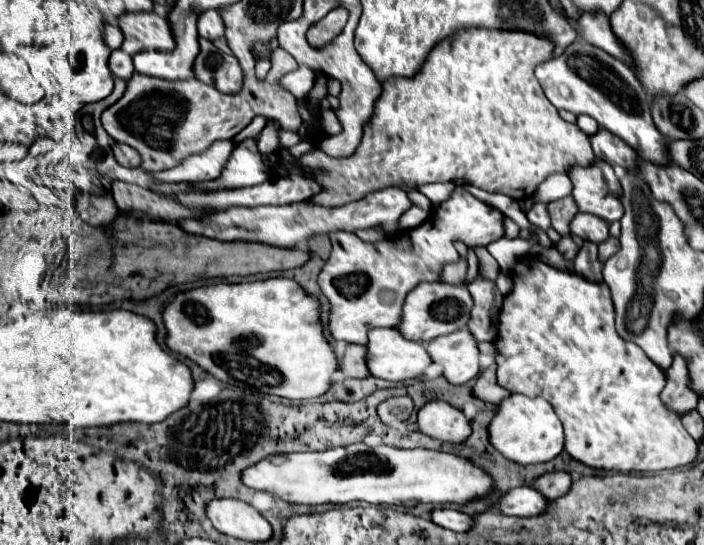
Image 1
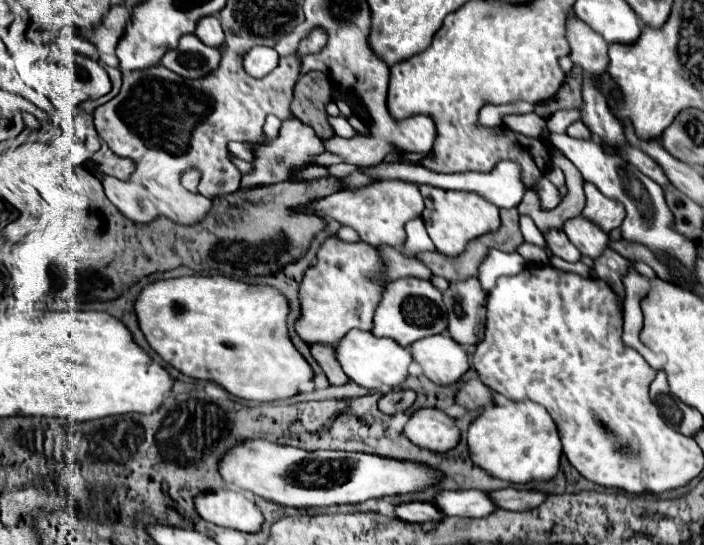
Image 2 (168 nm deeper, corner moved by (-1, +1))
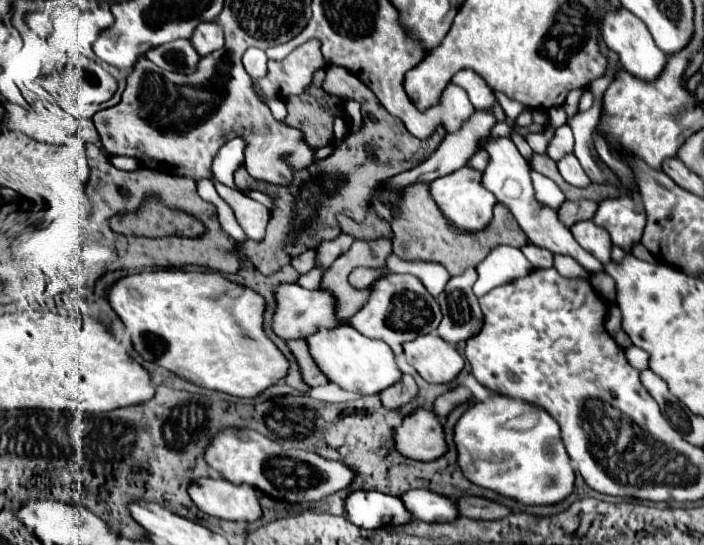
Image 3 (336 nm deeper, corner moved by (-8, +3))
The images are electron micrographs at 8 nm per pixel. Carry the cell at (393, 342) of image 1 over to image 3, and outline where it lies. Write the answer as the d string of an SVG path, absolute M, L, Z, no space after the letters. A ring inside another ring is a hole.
M337 326L333 330L321 328L317 334L307 338L309 352L315 358L317 366L327 374L331 382L341 386L349 392L361 392L361 394L379 394L381 390L397 384L401 380L401 368L397 364L397 358L393 350L381 340L373 340L357 332L353 326Z

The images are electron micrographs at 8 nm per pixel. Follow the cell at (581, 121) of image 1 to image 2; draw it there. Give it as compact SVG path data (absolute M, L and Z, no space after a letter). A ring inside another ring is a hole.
M581 120L576 121L567 129L567 134L574 138L586 139L591 136L590 131Z

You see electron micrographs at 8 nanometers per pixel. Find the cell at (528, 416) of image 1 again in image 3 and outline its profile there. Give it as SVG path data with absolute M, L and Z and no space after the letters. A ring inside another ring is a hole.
M489 396L485 402L475 402L457 422L455 426L455 444L459 452L459 466L463 474L473 482L483 488L495 490L503 496L515 498L523 504L557 504L563 498L567 498L573 492L573 482L575 482L575 472L571 468L571 460L567 456L567 450L561 442L561 430L557 422L544 410L537 409L527 402L507 398L507 396ZM537 410L539 422L530 429L529 432L517 432L509 428L509 420L521 416L523 412L533 412Z

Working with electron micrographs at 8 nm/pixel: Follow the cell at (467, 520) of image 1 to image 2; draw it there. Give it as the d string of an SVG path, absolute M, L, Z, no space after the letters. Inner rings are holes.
M406 502L398 504L394 508L394 516L404 522L430 522L430 520L442 520L444 516L438 516L436 508L428 502Z

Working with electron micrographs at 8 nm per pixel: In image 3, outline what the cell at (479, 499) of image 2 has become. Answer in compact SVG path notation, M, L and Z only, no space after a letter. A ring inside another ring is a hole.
M409 490L401 500L413 518L423 522L453 522L459 518L457 508L453 506L455 498L441 498L431 490Z

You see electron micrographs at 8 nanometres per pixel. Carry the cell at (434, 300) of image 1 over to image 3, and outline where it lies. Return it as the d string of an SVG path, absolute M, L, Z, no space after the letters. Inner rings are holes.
M387 274L375 284L375 290L367 304L349 320L349 324L361 334L369 338L379 338L391 346L391 350L399 356L403 352L403 344L417 338L419 334L435 332L441 324L441 308L435 296L431 296L423 282L411 274Z

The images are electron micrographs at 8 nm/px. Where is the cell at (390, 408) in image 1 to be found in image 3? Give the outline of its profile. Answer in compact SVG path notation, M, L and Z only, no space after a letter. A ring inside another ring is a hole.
M403 374L403 378L397 384L389 386L379 396L381 396L381 402L385 408L401 408L407 402L411 402L417 396L417 392L419 390L417 390L415 380L409 374Z

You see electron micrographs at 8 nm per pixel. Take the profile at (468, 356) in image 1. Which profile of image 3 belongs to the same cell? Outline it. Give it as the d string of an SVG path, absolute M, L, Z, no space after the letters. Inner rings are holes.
M439 334L415 338L405 342L403 348L407 362L431 384L447 384L465 368L465 358L457 352L457 346L445 342Z

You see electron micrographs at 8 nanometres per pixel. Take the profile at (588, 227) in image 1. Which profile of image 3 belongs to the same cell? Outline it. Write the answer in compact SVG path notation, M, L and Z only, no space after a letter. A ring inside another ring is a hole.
M585 220L585 222L573 224L571 226L571 234L599 262L609 262L611 260L613 242L609 238L609 232L605 228L601 228L601 226L595 226L593 220Z

